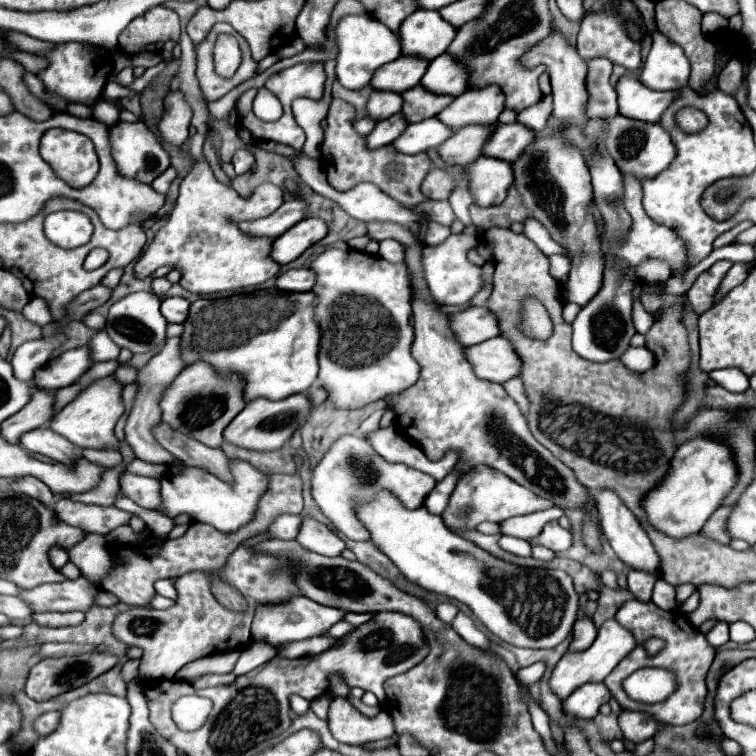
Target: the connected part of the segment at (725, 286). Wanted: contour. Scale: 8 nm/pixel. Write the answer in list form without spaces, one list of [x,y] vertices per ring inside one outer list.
[[[733,264],[731,270],[727,272],[727,276],[725,276],[723,282],[721,282],[721,286],[719,286],[719,290],[717,290],[715,298],[713,298],[713,304],[721,302],[721,298],[723,298],[731,288],[739,286],[739,284],[747,278],[747,274],[749,274],[749,270],[751,270],[753,266],[755,266],[755,264]]]

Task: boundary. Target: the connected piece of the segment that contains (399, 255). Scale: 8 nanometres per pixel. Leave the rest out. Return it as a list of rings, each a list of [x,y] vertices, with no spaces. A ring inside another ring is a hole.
[[[383,240],[379,242],[379,256],[391,264],[399,264],[405,260],[405,246],[397,240]]]

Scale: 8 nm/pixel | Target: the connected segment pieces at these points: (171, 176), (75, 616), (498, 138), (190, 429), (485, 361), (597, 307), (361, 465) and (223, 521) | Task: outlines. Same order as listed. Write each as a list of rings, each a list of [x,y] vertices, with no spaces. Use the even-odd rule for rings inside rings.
[[[169,166],[169,170],[165,172],[165,174],[161,174],[161,176],[157,176],[155,180],[153,180],[153,190],[155,192],[161,192],[161,194],[167,194],[167,190],[169,190],[169,186],[171,186],[171,182],[175,180],[175,176],[177,176],[177,172],[175,172],[175,168],[173,166]]]
[[[45,612],[45,614],[37,614],[35,616],[35,624],[39,626],[77,626],[83,622],[83,612],[71,612],[71,614],[57,614],[57,612]]]
[[[499,124],[483,144],[483,156],[491,156],[497,160],[513,162],[521,156],[523,148],[533,140],[533,132],[523,124]]]
[[[205,362],[191,364],[179,372],[179,376],[165,388],[161,396],[161,412],[163,412],[163,422],[173,426],[175,430],[193,436],[195,440],[217,448],[223,444],[223,430],[225,426],[245,408],[241,394],[241,380],[237,376],[231,378],[219,378],[213,368]]]
[[[501,336],[465,348],[465,356],[473,366],[475,376],[481,380],[501,384],[521,372],[519,356],[509,348],[509,340]]]
[[[613,254],[605,256],[601,290],[589,300],[589,304],[581,308],[573,322],[573,350],[579,356],[583,356],[585,360],[607,362],[619,358],[629,348],[631,338],[637,332],[633,326],[633,290],[637,282],[639,276],[627,260]]]
[[[347,434],[339,438],[323,456],[323,460],[315,466],[313,500],[317,502],[321,512],[333,522],[333,526],[347,538],[371,540],[371,532],[357,518],[357,504],[371,502],[381,490],[389,490],[403,502],[405,508],[415,510],[425,502],[427,494],[435,488],[435,484],[437,482],[433,480],[433,476],[427,476],[425,472],[419,472],[405,464],[391,464],[381,456],[377,456],[367,438]]]
[[[233,460],[231,464],[235,478],[233,486],[217,480],[215,476],[209,476],[209,472],[201,472],[199,468],[185,468],[185,472],[179,476],[165,476],[161,480],[161,512],[165,512],[171,518],[185,512],[193,520],[211,524],[221,532],[237,530],[241,524],[245,524],[245,520],[251,520],[253,512],[257,510],[257,500],[261,498],[261,492],[265,492],[267,488],[267,476],[257,472],[255,468],[249,468],[249,464],[237,464],[237,460]]]

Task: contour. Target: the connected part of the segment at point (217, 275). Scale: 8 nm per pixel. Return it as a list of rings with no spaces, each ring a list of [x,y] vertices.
[[[201,156],[189,174],[181,180],[177,204],[169,222],[157,232],[153,244],[141,254],[135,264],[137,276],[149,276],[159,266],[171,264],[181,270],[181,286],[195,294],[215,294],[233,288],[261,284],[279,274],[279,264],[269,258],[273,240],[249,240],[241,236],[239,222],[269,216],[283,204],[283,190],[273,184],[261,184],[251,198],[241,198],[233,188],[223,186],[213,176],[205,156]]]

